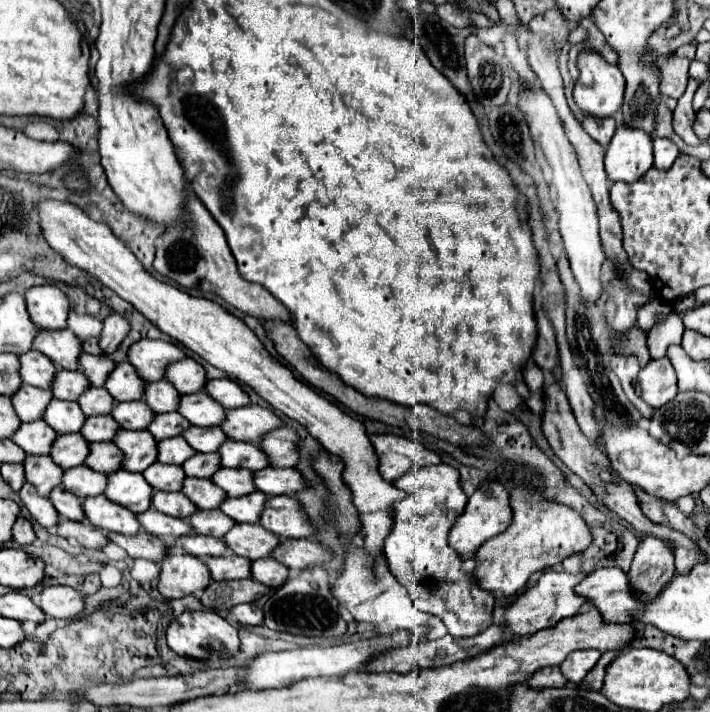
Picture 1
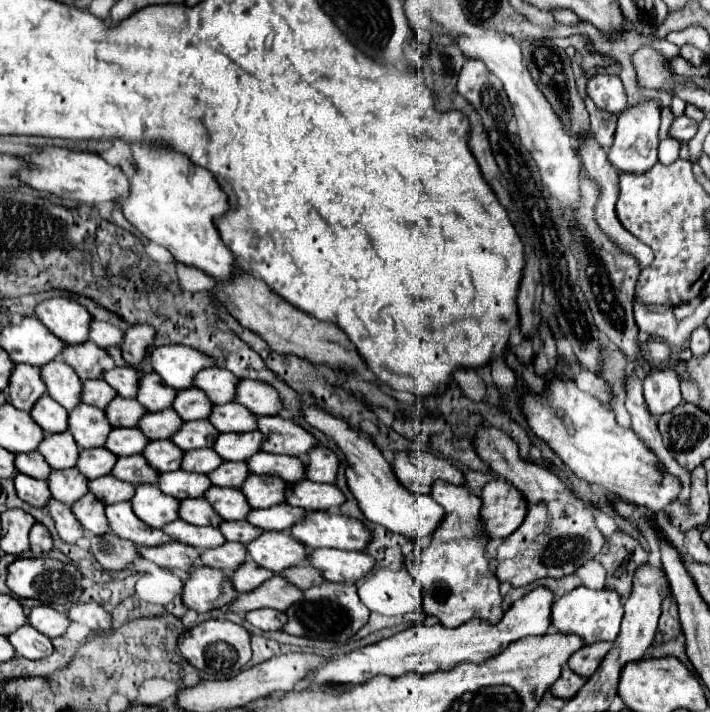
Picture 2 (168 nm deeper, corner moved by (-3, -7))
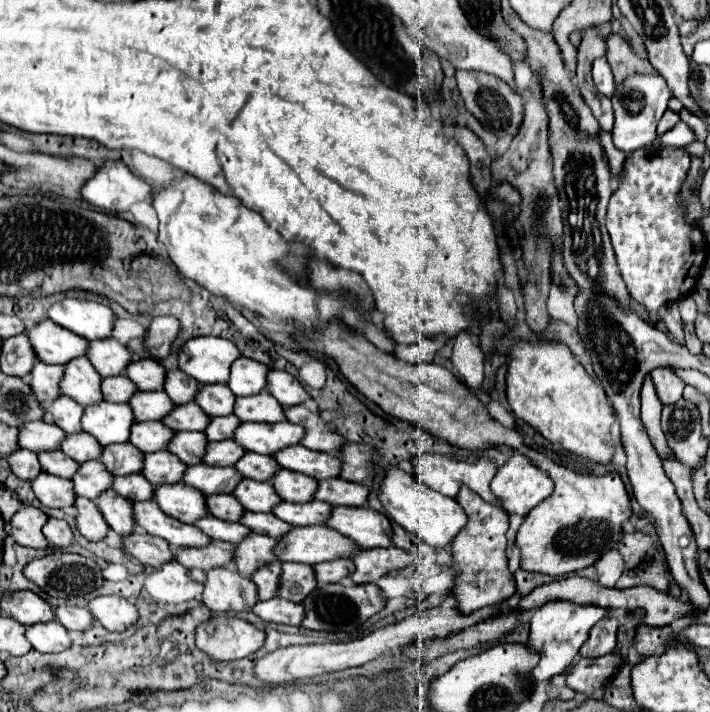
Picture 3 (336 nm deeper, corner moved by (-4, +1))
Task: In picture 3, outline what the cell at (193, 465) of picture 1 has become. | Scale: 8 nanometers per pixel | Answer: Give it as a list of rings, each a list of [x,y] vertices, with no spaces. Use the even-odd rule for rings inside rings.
[[[247,452],[235,466],[233,466],[243,478],[253,478],[253,480],[269,480],[277,470],[279,464],[275,462],[273,456],[263,456],[255,452]]]

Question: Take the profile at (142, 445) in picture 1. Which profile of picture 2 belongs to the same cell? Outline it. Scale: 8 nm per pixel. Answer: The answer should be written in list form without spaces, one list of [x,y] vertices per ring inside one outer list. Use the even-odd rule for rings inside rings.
[[[172,440],[150,442],[146,446],[146,450],[144,450],[144,458],[158,472],[178,470],[180,468],[180,462],[182,462],[182,456],[184,456],[184,450],[176,448],[176,444],[172,444]]]

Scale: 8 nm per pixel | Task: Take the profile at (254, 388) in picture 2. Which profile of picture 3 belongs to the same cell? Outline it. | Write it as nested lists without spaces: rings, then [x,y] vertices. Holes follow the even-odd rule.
[[[281,370],[267,372],[267,392],[277,398],[281,406],[297,406],[309,398],[299,380]]]

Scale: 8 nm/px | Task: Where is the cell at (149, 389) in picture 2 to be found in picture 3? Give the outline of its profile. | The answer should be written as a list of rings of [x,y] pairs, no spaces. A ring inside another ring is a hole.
[[[169,370],[165,374],[163,390],[171,398],[173,404],[187,404],[195,398],[195,394],[199,390],[199,382],[181,370]]]

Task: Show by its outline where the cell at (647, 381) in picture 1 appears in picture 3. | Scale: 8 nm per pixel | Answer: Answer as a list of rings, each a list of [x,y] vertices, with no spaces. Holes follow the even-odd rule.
[[[655,368],[651,372],[657,396],[663,404],[675,404],[681,400],[681,394],[685,390],[685,382],[671,370],[671,368]]]

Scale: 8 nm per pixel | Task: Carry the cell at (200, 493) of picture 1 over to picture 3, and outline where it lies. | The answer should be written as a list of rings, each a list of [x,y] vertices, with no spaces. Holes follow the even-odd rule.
[[[241,480],[231,494],[251,512],[271,512],[271,508],[281,502],[271,484],[257,480]]]

